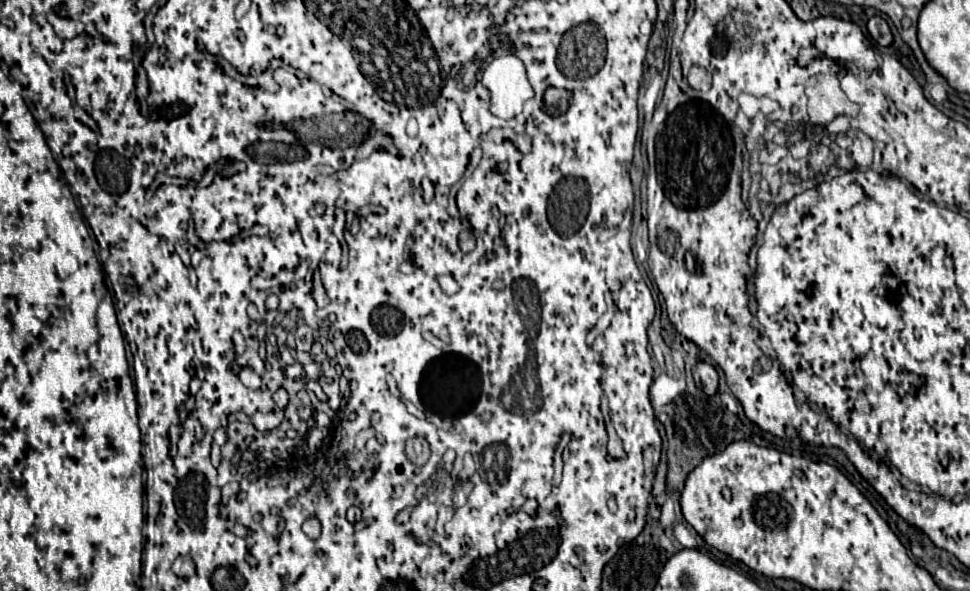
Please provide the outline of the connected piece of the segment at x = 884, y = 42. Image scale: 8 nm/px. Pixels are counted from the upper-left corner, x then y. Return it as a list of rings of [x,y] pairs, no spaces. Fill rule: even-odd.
[[[874,16],[874,18],[868,20],[868,32],[870,32],[870,36],[872,36],[880,46],[890,46],[890,44],[892,44],[890,26],[888,26],[886,20],[880,18],[880,16]]]

